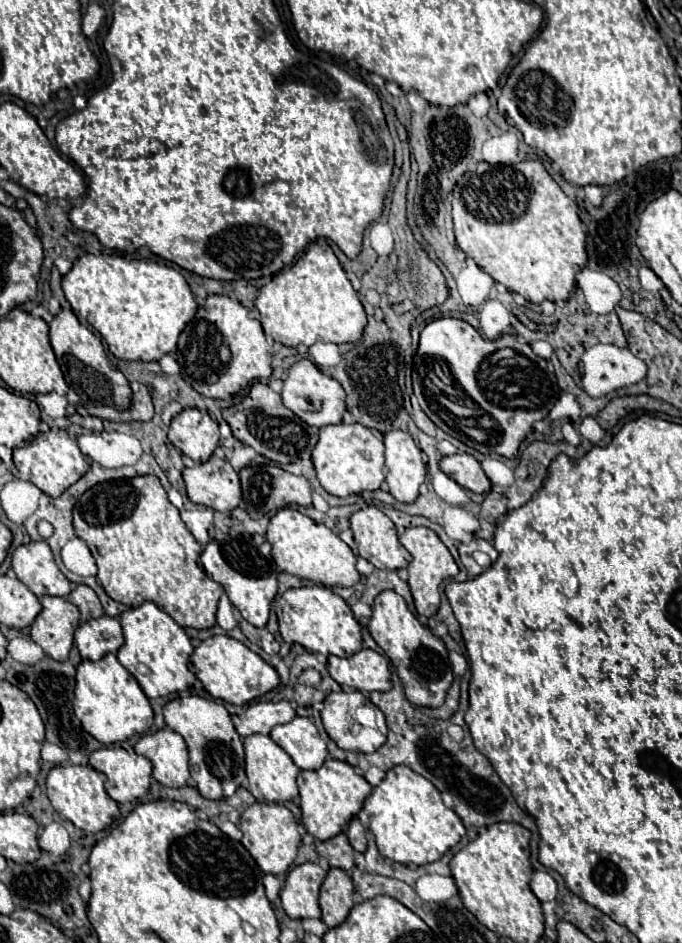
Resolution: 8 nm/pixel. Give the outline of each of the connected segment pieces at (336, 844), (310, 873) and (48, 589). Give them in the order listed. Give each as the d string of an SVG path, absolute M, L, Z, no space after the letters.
M345 832L333 836L331 840L317 842L317 852L329 862L329 866L337 866L343 870L355 868L355 850L349 844Z
M299 864L295 866L285 880L285 888L281 892L281 904L289 918L319 918L319 888L325 878L325 870L319 864Z
M47 542L21 544L13 552L13 572L27 584L27 588L37 596L67 596L71 592L71 582L55 566L51 548Z

